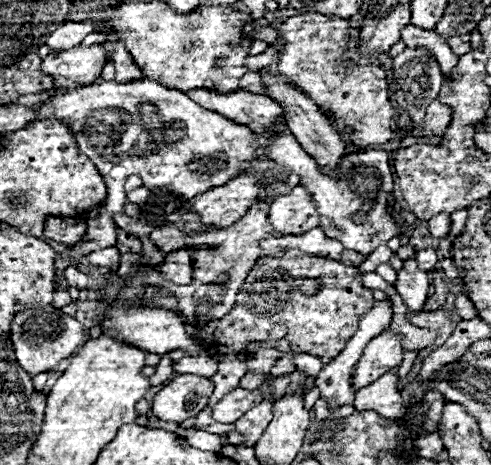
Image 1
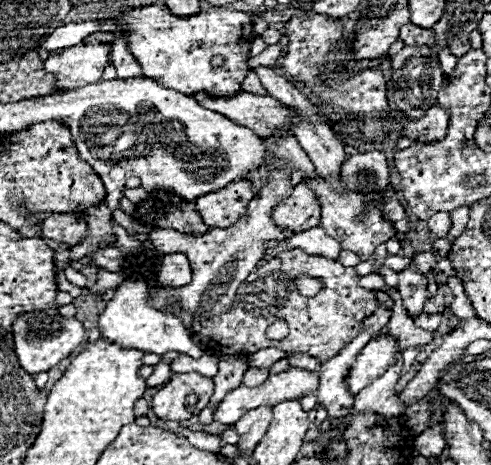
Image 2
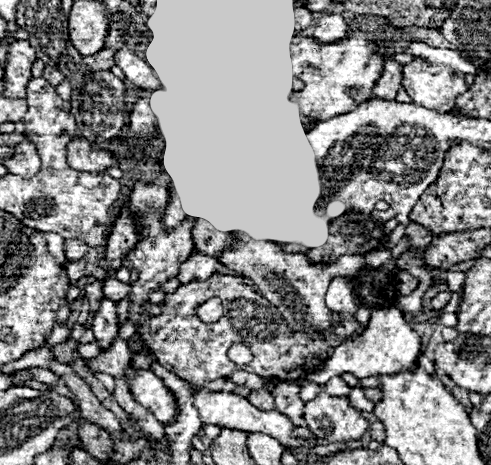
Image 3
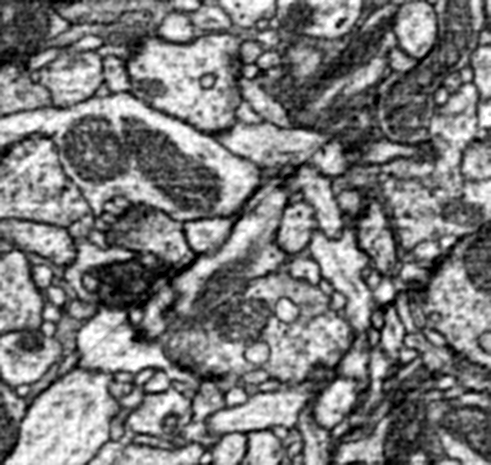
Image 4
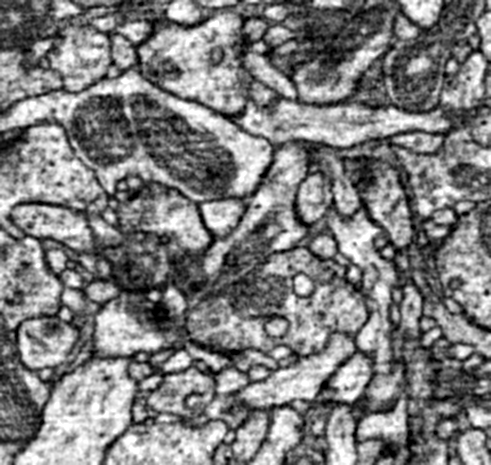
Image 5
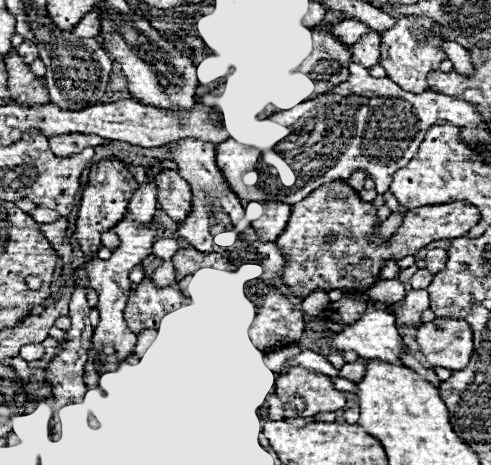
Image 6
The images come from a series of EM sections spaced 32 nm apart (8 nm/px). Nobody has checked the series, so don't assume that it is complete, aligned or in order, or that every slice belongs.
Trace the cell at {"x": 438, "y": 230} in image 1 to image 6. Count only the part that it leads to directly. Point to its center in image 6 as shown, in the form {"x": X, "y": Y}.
{"x": 42, "y": 217}

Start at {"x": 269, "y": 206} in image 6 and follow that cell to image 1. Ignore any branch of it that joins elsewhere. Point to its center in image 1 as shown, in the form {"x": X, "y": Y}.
{"x": 223, "y": 207}

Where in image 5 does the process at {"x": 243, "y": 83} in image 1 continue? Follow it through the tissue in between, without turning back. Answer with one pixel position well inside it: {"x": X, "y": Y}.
{"x": 263, "y": 97}

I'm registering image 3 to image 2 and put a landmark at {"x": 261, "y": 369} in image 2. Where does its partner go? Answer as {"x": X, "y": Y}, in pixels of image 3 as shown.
{"x": 256, "y": 394}

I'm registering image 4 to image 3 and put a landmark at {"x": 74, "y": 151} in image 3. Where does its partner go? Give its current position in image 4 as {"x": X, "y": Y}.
{"x": 428, "y": 155}

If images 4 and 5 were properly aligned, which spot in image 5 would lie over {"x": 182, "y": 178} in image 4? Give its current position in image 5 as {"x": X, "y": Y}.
{"x": 194, "y": 157}

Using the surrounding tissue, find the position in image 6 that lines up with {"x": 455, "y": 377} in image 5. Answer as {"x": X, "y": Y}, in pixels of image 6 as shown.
{"x": 35, "y": 377}

